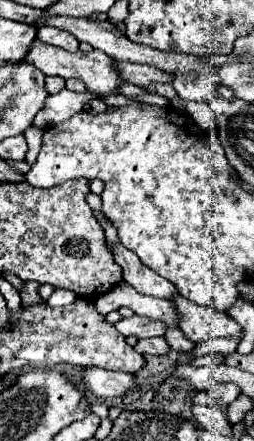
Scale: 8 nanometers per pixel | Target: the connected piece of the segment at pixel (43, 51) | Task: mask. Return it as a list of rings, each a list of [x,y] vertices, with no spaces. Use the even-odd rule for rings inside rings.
[[[35,39],[35,43],[29,47],[25,59],[25,63],[31,63],[35,65],[41,73],[45,75],[57,75],[57,77],[63,77],[63,79],[81,79],[87,89],[91,93],[97,93],[99,97],[105,97],[105,95],[111,95],[111,93],[117,93],[117,87],[123,83],[119,77],[117,77],[117,71],[113,71],[113,61],[109,55],[105,55],[103,51],[89,51],[89,53],[83,53],[83,51],[65,51],[65,49],[57,49],[53,45],[47,45],[47,43],[39,43],[39,39]]]

